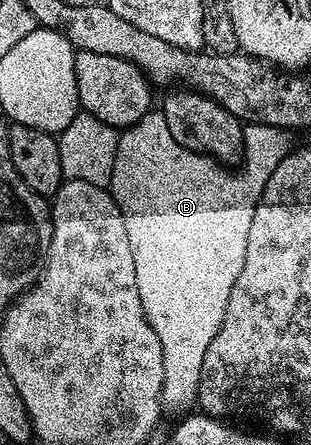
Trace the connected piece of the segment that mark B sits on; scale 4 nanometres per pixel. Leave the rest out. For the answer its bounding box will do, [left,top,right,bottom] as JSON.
[110,111,294,415]

